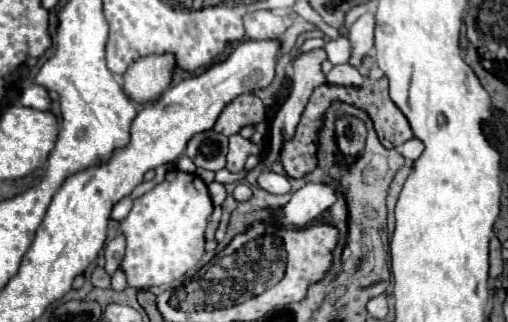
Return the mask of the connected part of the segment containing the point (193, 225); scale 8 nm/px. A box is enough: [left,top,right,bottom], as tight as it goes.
[118,169,212,291]

